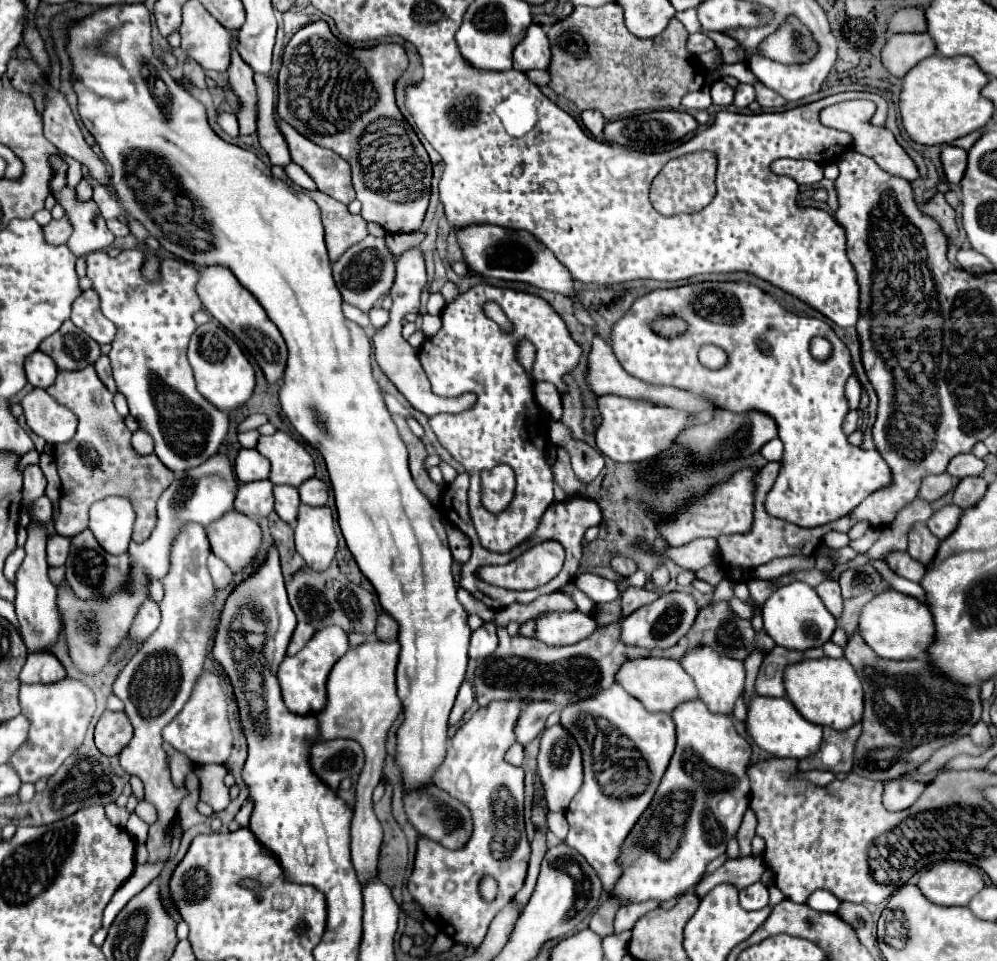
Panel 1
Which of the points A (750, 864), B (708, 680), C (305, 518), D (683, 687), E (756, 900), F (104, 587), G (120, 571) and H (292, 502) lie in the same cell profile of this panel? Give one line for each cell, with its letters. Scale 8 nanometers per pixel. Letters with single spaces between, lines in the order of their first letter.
A
B
C
D
E
F G
H

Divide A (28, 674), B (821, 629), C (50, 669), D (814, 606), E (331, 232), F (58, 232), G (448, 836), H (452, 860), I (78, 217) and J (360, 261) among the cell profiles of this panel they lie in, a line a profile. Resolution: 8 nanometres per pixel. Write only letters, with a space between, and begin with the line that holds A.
A C
B D
E
F
G
H
I
J

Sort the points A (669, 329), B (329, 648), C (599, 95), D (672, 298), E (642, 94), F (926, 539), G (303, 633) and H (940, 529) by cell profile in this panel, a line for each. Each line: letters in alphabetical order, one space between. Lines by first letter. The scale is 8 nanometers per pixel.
A
B
C E
D
F
G
H

